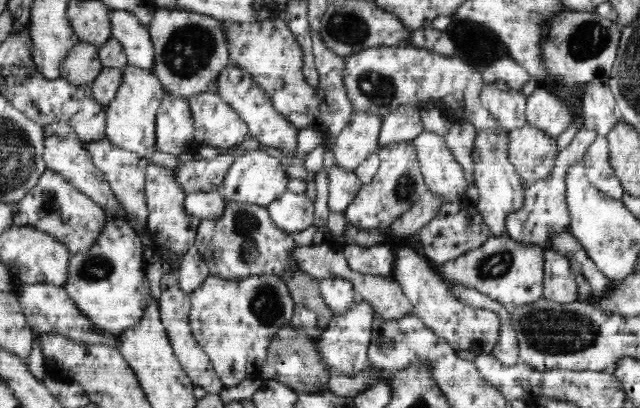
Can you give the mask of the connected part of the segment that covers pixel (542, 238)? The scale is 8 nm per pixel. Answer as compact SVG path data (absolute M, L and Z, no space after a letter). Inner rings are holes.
M581 130L573 137L573 141L556 156L556 165L548 177L526 184L523 206L505 217L505 231L516 244L538 246L542 250L552 249L552 244L550 244L552 232L568 232L570 216L565 196L566 175L568 175L570 165L576 162L583 163L588 147L592 145L597 136L598 134L594 131Z

